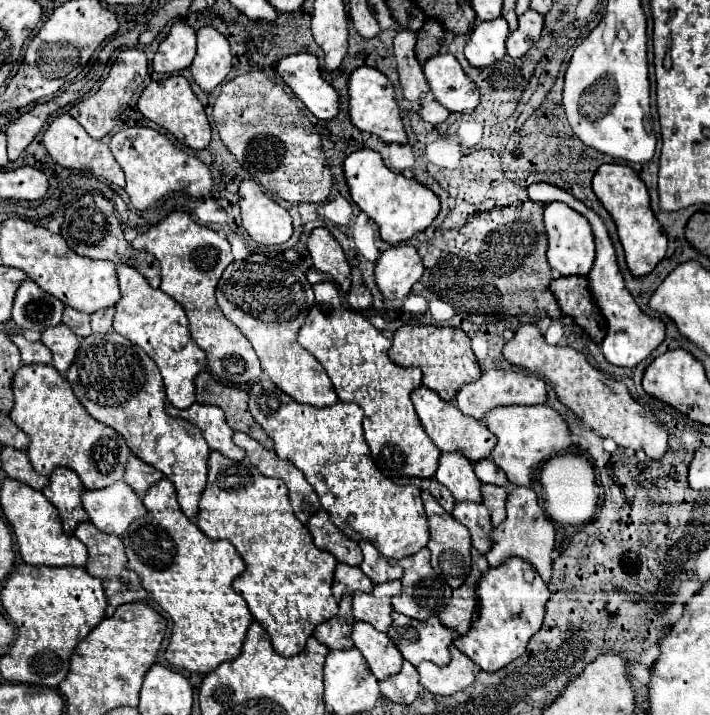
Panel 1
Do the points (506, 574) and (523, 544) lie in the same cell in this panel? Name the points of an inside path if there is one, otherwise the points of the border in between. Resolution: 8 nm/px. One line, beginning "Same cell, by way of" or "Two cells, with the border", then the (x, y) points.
Two cells, with the border (491, 567), (502, 566), (509, 559), (522, 558), (522, 560), (534, 566), (542, 580), (548, 585)

